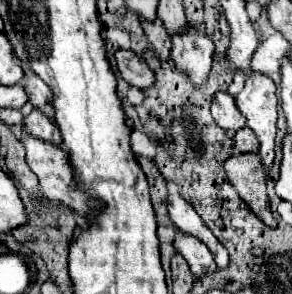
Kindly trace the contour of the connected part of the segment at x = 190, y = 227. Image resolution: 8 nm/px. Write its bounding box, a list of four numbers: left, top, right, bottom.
[167,194,229,268]

